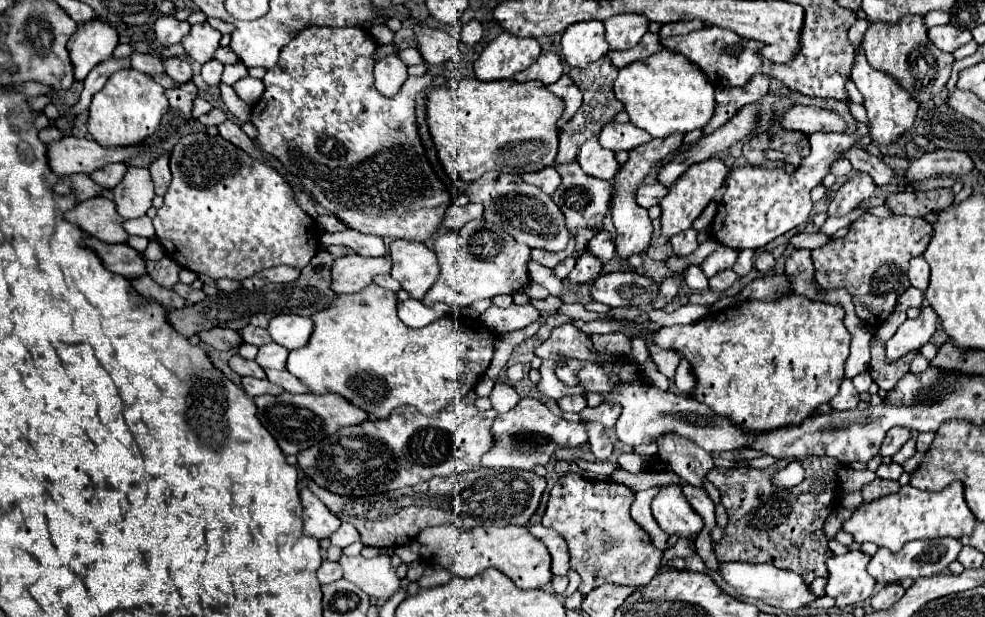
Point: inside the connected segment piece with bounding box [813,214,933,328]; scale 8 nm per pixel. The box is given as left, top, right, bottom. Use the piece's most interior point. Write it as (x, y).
(871, 261)

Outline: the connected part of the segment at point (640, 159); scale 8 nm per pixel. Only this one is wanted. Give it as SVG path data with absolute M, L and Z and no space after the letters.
M673 134L673 138L655 138L647 144L641 144L637 148L633 148L629 152L629 160L619 168L617 176L611 180L613 184L613 194L611 194L611 214L613 214L613 224L615 224L615 230L617 230L617 240L615 240L615 246L617 246L617 254L627 260L629 254L639 254L643 250L649 248L649 240L651 240L651 234L653 234L653 226L651 226L651 218L647 214L645 208L641 208L637 202L635 202L635 192L641 184L645 184L645 178L647 174L651 172L653 166L657 166L659 162L663 162L665 158L669 158L669 154L677 152L679 146L681 146L681 140L683 136L681 134Z

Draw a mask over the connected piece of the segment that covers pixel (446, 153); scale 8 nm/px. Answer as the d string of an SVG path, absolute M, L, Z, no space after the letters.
M461 78L451 80L447 86L439 86L429 94L427 124L437 148L437 156L447 172L457 174L461 182L475 182L489 170L517 172L521 176L525 172L539 172L547 166L553 166L559 144L557 122L563 110L565 104L561 98L551 94L545 84L537 80L519 84L513 80L481 82L477 78Z

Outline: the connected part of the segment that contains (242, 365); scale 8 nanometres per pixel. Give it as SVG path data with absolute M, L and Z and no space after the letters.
M239 354L229 360L229 366L239 374L239 376L255 376L255 378L265 378L265 370L255 362L255 360L245 360Z

